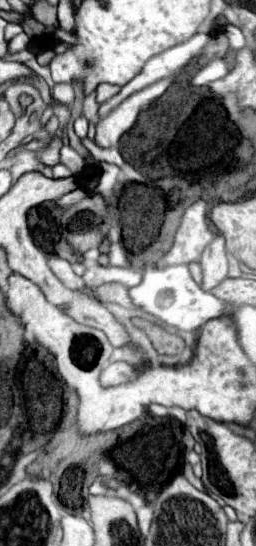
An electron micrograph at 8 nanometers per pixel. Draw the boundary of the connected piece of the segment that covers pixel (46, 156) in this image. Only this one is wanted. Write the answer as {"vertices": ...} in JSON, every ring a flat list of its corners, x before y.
{"vertices":[[55,136,55,138,49,138,47,146,45,146,41,152,37,152,37,160,39,160,43,166,53,168,55,164,61,162,61,160,59,160,61,146,63,146,63,140,61,140,61,138,57,138,57,136]]}

